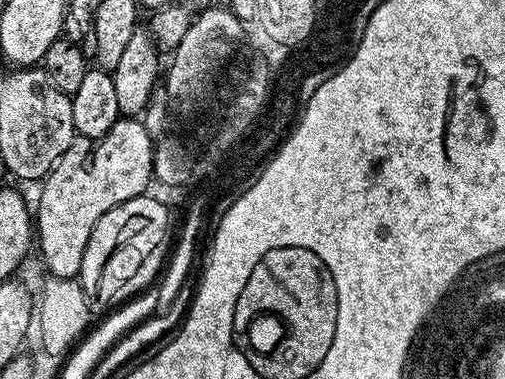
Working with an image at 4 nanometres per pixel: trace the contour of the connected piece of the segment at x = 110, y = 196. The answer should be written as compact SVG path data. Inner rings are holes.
M120 117L107 136L94 144L95 152L88 167L83 167L83 146L84 140L76 137L41 183L43 192L39 195L39 211L37 207L37 251L39 247L43 254L41 262L57 279L75 279L85 257L85 245L89 245L89 237L97 221L101 221L109 209L144 194L153 183L155 147L149 133L145 133L145 125L138 118Z

